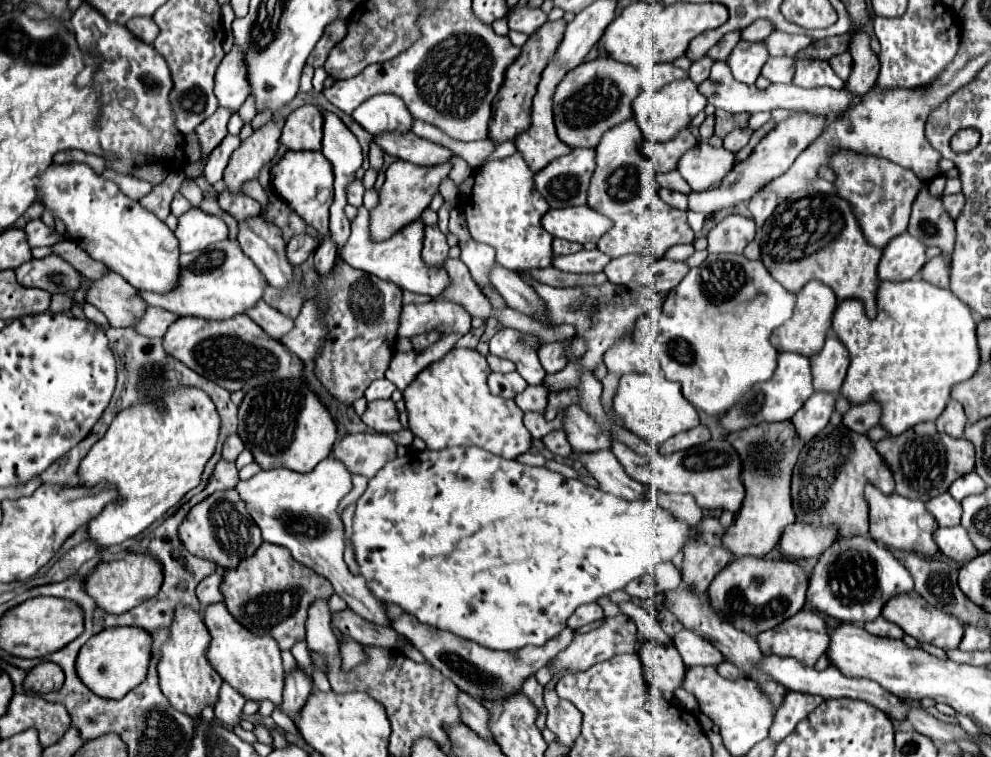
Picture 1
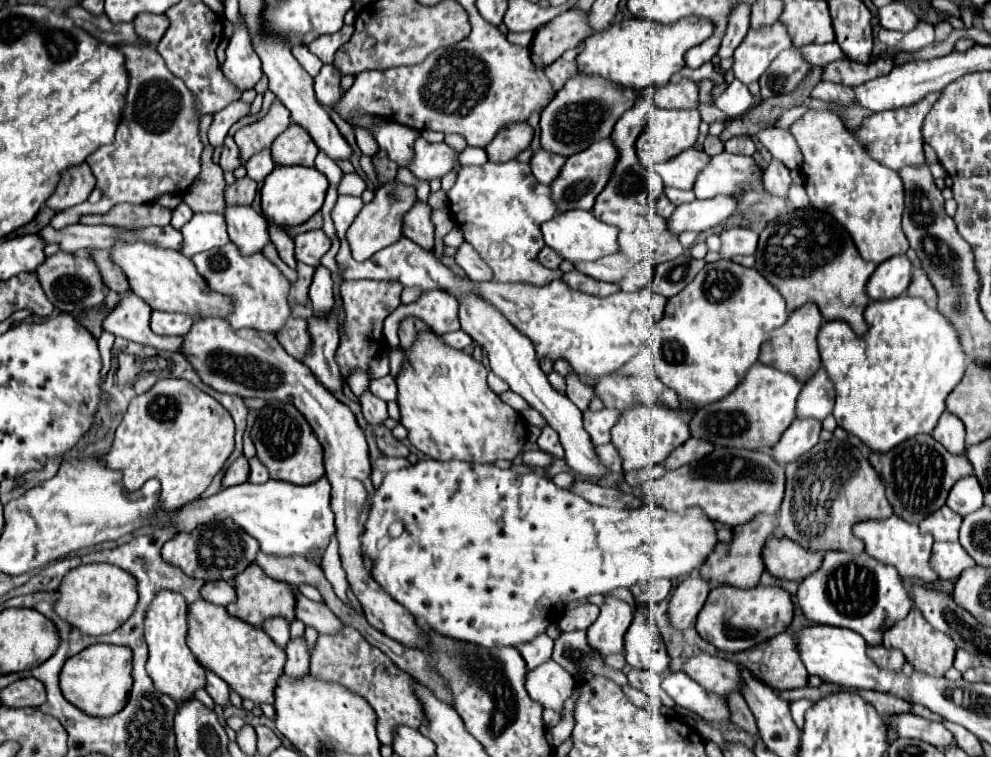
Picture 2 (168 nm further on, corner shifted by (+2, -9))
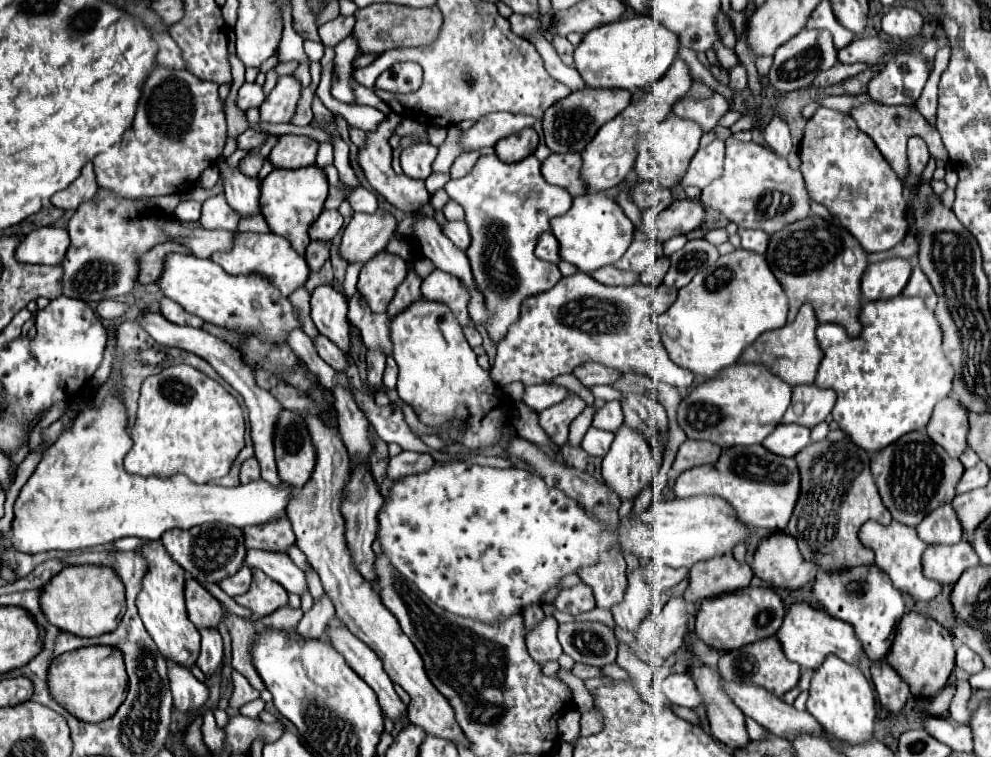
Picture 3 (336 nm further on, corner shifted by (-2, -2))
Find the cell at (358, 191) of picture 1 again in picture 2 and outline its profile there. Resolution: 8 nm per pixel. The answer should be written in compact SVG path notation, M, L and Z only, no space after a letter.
M343 172L343 178L339 182L339 194L351 194L351 196L361 196L365 190L365 182L357 172Z

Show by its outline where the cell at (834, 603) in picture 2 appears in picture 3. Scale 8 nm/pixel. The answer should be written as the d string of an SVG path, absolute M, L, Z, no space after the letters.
M861 565L837 571L819 571L813 581L813 595L823 605L823 609L853 625L867 657L885 657L889 645L893 643L893 633L901 617L905 615L905 601L899 589L891 583L889 575L877 565Z

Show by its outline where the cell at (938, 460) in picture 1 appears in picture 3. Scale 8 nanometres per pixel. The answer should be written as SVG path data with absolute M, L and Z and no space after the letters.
M911 431L899 437L889 447L877 451L871 457L871 471L885 507L895 521L915 527L927 513L953 501L955 485L963 475L963 463L949 457L949 453L937 445L927 433Z

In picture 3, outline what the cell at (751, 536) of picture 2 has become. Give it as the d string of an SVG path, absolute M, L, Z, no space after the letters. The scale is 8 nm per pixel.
M717 555L711 561L701 561L701 563L693 565L689 577L691 577L691 583L685 591L685 597L689 597L689 601L701 601L705 597L713 597L723 591L737 591L737 589L747 587L753 579L753 571L747 563L735 561L733 555Z

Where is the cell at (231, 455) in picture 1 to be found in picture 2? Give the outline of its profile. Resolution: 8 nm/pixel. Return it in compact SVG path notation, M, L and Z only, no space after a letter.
M239 456L225 472L223 478L223 486L235 486L235 484L243 484L249 478L249 464L245 456Z

